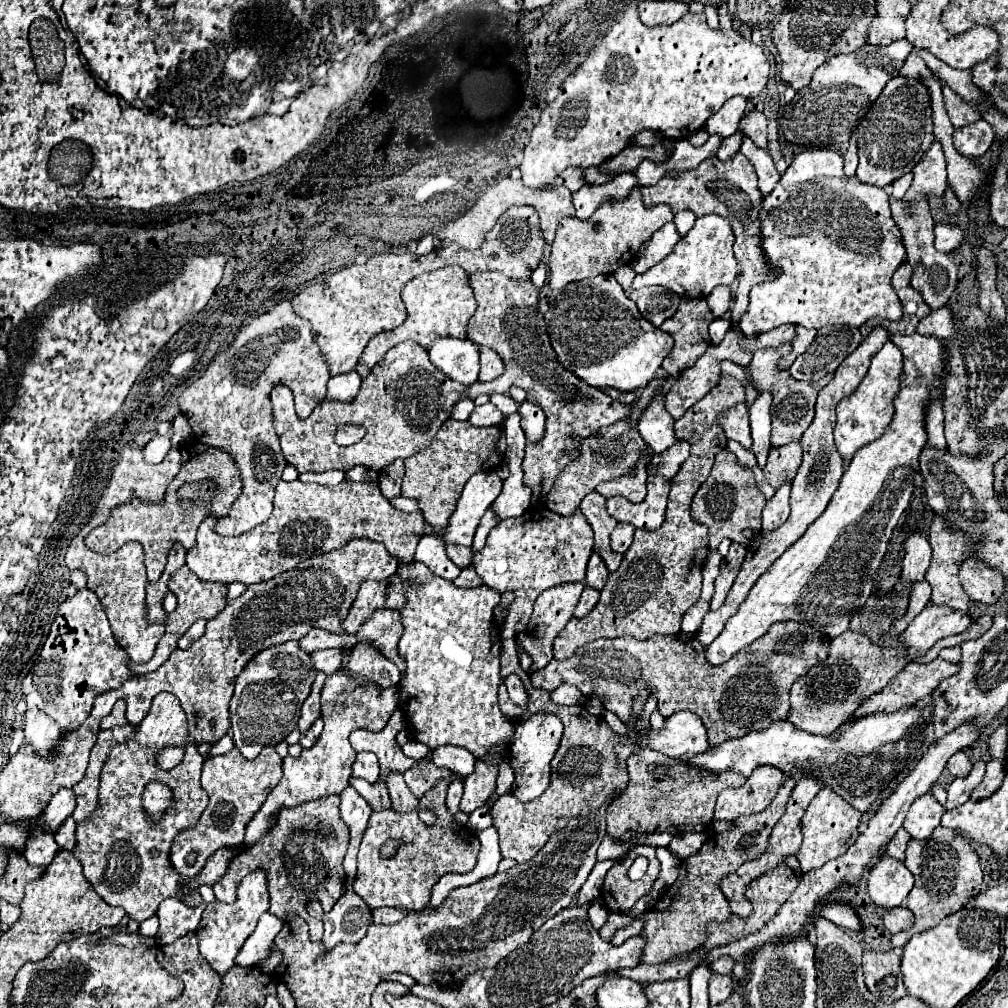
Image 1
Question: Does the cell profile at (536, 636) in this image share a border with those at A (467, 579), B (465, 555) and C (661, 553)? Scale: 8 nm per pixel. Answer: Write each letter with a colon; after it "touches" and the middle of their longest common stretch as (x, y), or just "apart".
A: apart
B: apart
C: touches (552, 643)

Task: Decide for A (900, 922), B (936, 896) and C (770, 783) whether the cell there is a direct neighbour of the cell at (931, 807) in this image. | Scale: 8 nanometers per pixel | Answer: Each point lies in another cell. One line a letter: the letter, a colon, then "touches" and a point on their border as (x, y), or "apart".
A: apart
B: touches (927, 837)
C: apart

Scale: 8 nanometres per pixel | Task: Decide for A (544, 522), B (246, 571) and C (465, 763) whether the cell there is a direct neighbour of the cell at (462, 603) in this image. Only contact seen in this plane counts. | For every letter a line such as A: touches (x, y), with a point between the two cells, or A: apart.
A: touches (492, 588)
B: touches (406, 563)
C: touches (457, 746)

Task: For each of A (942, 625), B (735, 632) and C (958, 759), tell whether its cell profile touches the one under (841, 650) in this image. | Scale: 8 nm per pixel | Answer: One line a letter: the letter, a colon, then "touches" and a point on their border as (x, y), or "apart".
A: touches (935, 643)
B: touches (840, 634)
C: apart

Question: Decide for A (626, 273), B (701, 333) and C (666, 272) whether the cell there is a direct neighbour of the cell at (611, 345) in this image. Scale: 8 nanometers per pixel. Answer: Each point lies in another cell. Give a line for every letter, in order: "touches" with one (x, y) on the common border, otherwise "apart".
A: touches (619, 284)
B: touches (668, 334)
C: touches (659, 286)

